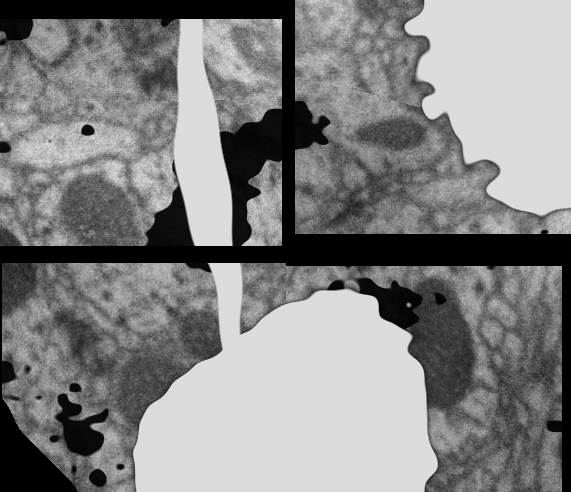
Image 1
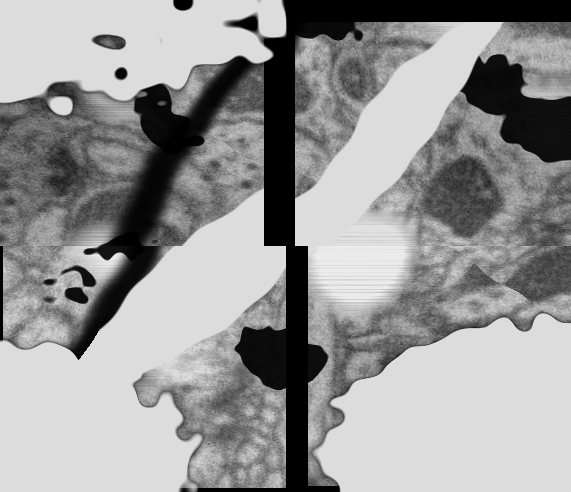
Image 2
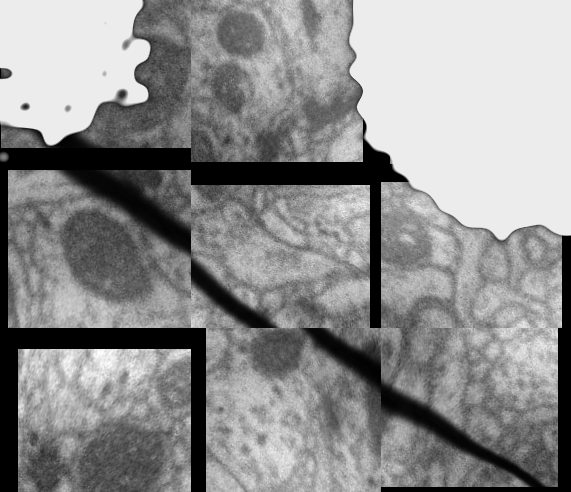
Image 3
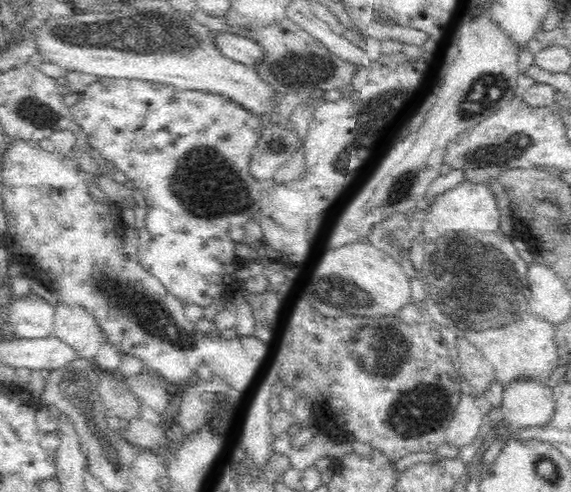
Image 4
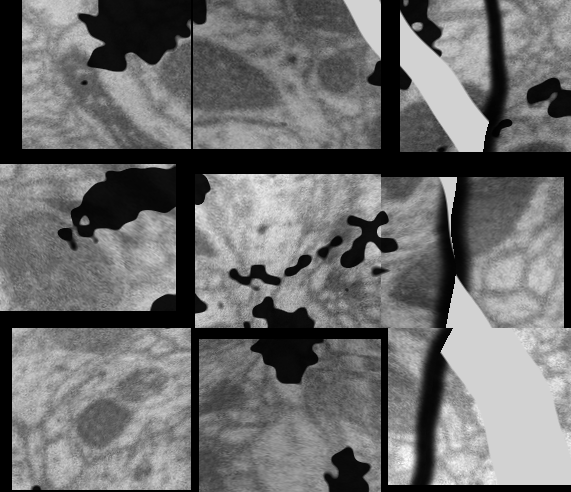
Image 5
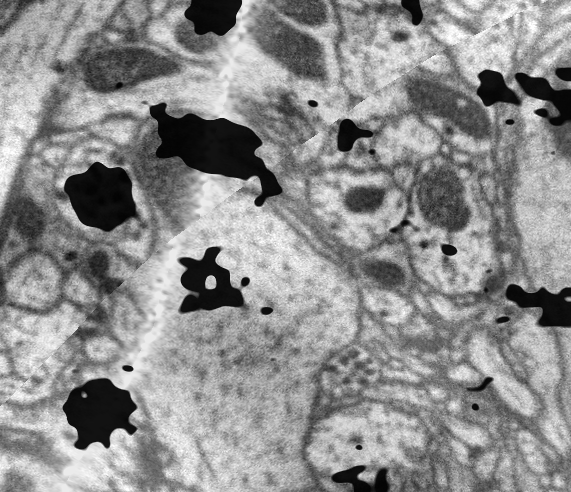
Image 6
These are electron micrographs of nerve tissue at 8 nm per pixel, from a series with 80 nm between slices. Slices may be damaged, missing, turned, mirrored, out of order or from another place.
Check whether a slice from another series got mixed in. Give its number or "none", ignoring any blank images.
6

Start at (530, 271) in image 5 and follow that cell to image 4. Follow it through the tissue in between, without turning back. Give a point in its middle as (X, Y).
(31, 319)

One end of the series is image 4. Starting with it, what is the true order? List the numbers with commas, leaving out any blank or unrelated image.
4, 2, 5, 3, 1

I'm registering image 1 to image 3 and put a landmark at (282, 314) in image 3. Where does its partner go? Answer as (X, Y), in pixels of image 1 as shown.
(393, 198)

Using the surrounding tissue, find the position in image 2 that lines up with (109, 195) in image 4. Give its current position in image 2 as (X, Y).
(560, 224)

